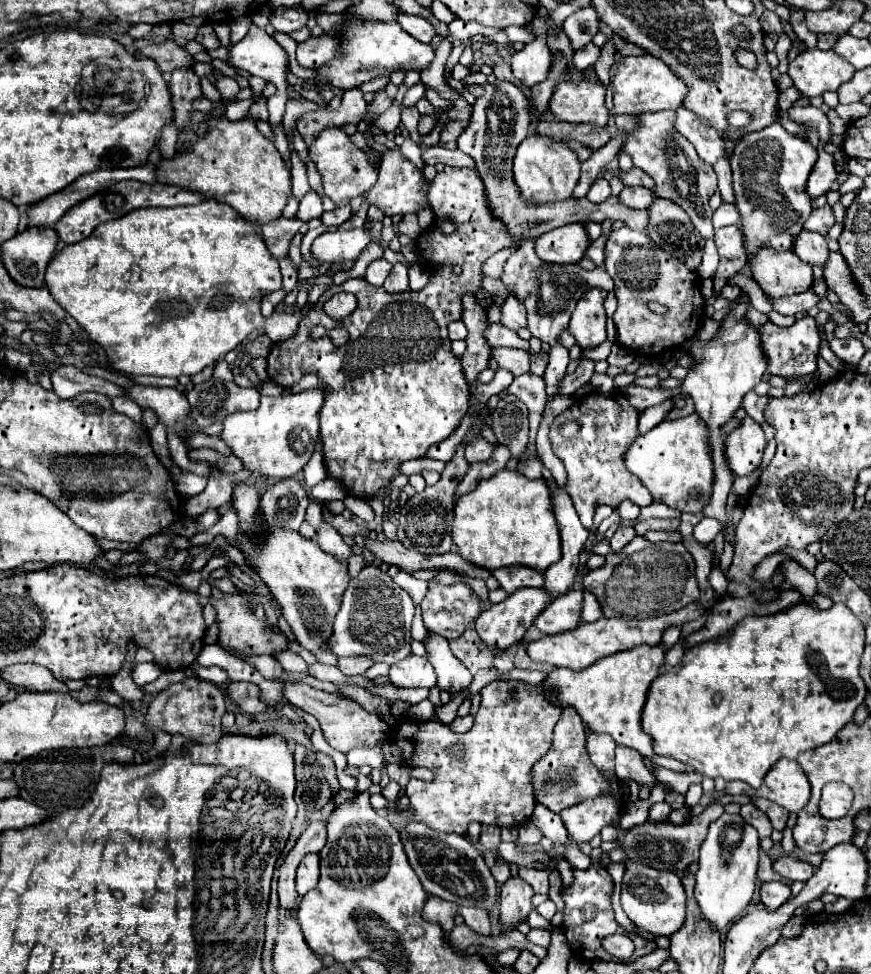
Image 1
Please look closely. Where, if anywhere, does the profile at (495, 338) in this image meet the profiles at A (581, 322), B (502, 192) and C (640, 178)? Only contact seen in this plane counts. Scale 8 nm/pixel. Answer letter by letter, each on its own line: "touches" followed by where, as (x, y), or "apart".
A: apart
B: apart
C: apart

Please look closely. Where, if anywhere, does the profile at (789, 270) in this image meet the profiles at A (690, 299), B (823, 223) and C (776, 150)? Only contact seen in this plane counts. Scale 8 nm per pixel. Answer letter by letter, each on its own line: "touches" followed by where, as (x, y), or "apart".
A: apart
B: apart
C: touches (771, 246)

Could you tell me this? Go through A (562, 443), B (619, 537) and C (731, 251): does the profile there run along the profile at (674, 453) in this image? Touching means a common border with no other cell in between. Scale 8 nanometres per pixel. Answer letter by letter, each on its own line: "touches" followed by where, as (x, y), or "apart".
A: touches (634, 473)
B: apart
C: apart

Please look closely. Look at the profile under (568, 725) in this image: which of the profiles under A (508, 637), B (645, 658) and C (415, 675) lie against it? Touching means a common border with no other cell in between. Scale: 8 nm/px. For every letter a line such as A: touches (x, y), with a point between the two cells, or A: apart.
A: apart
B: touches (577, 713)
C: apart

